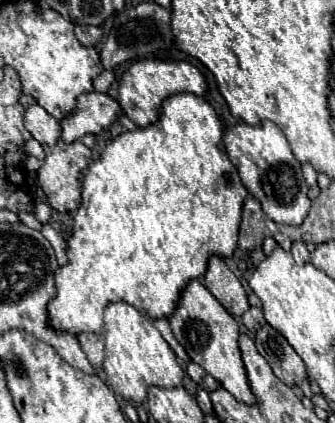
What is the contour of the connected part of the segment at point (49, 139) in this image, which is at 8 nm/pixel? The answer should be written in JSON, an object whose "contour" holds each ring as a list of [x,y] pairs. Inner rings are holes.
{"contour":[[[39,104],[27,106],[27,110],[25,110],[25,128],[41,144],[53,146],[61,138],[61,124],[59,124],[59,120],[53,118],[51,114],[47,114]]]}

